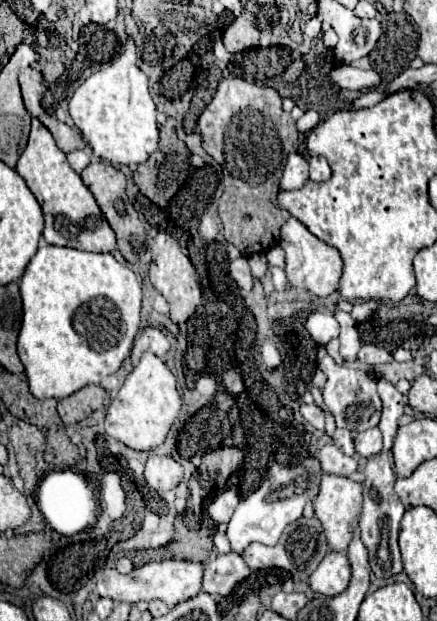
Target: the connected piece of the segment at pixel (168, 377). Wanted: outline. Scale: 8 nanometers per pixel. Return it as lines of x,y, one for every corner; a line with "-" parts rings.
146,352
138,366
126,376
118,396
110,402
106,432
132,450
154,450
166,440
166,434
180,412
180,404
182,400
176,390
174,374
156,354

